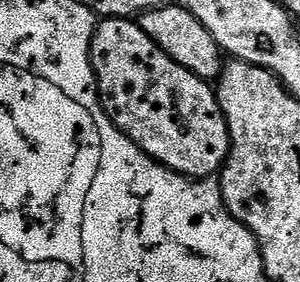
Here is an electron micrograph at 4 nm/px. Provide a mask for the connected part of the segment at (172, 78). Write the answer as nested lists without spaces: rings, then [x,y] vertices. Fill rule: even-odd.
[[[105,18],[98,23],[89,43],[89,60],[93,63],[97,99],[101,101],[106,118],[131,138],[141,152],[181,176],[209,178],[220,173],[221,165],[229,157],[229,127],[210,81],[201,80],[163,54],[163,50],[143,34],[140,23],[129,18]]]

